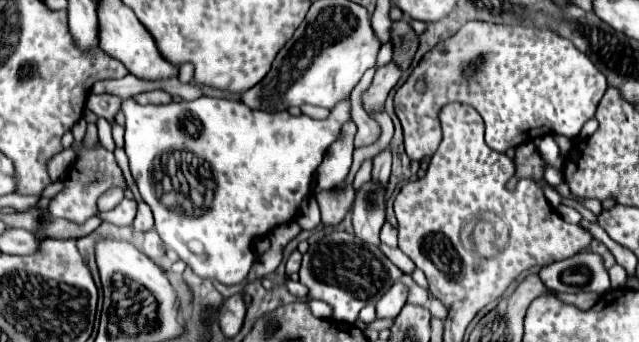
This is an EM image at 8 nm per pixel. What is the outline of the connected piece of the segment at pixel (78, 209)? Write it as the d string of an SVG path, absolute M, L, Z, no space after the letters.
M79 144L75 166L71 168L69 176L65 178L65 190L51 200L51 204L47 206L47 212L41 216L41 220L53 216L53 218L67 218L67 220L73 220L73 222L81 224L87 218L97 214L97 204L95 204L97 198L113 186L121 186L121 188L127 186L115 156L111 152L107 152L103 146L99 146L95 150L83 150L83 146Z

